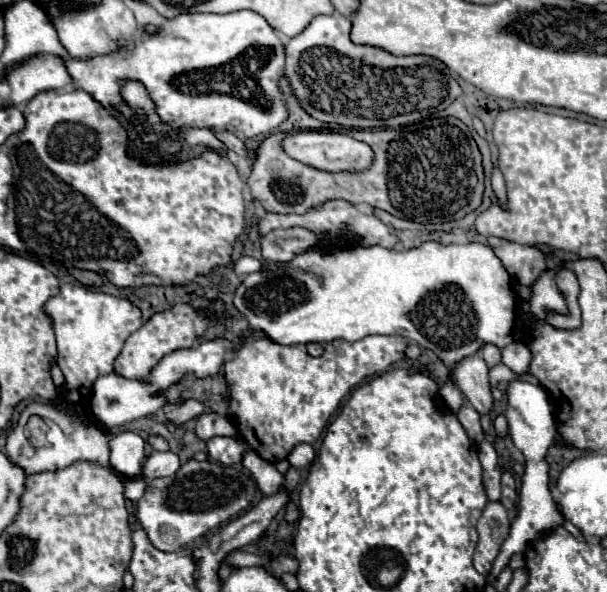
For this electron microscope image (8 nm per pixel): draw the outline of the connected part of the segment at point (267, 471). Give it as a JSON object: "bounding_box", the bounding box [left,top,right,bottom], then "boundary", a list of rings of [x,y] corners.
{"bounding_box":[242,450,282,496],"boundary":[[[250,450],[250,452],[244,452],[242,466],[254,476],[262,496],[272,496],[274,492],[278,492],[278,486],[282,484],[282,474],[274,468],[272,462],[262,460],[256,452]]]}

